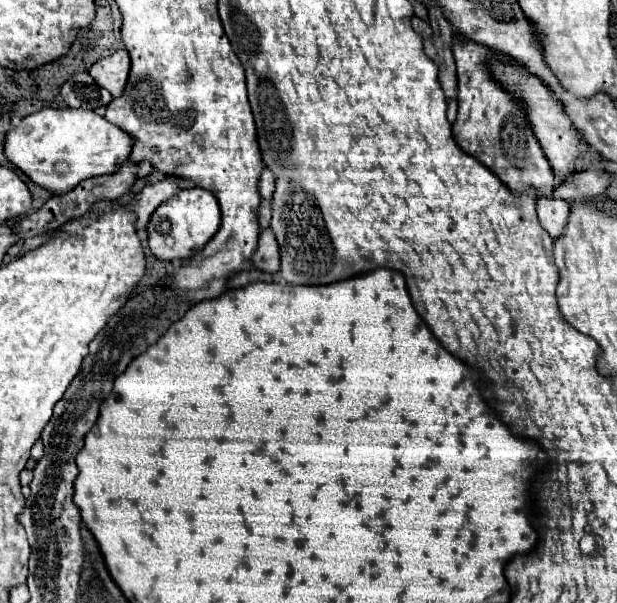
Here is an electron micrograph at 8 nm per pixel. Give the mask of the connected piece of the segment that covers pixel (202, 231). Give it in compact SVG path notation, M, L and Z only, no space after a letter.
M191 187L181 189L177 195L173 195L169 201L159 205L155 213L149 219L149 249L159 261L173 261L173 259L189 259L197 255L205 243L217 233L221 223L219 203L213 193Z

